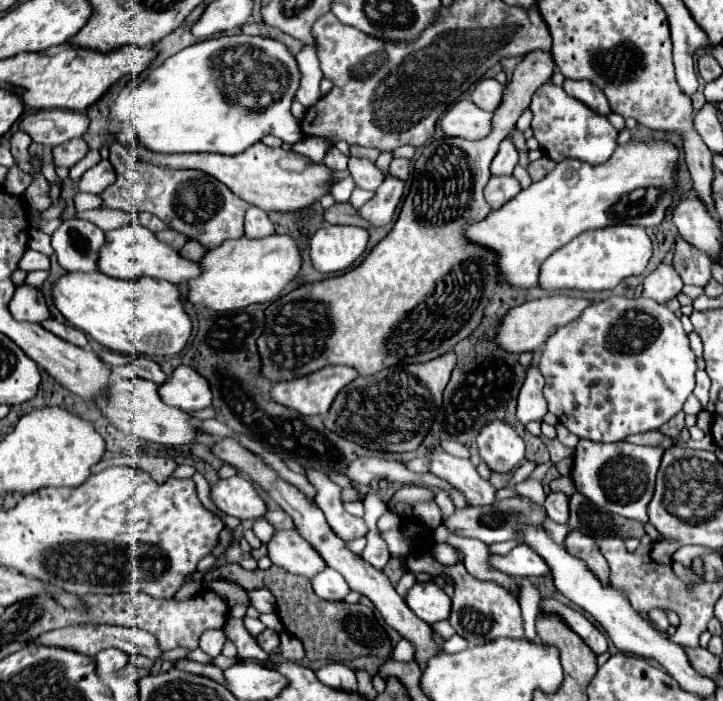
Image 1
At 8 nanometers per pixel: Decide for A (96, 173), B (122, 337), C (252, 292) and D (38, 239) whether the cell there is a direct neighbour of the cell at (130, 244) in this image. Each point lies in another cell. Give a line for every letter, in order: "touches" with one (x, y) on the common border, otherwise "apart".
A: apart
B: touches (138, 278)
C: touches (197, 276)
D: apart

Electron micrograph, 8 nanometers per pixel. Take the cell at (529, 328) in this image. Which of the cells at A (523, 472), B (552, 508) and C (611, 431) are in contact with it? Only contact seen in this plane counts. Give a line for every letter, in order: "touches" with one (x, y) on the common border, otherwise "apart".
A: apart
B: apart
C: touches (565, 324)

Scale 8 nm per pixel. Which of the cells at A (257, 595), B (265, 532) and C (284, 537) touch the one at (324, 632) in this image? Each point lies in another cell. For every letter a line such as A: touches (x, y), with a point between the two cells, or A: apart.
A: touches (270, 591)
B: apart
C: touches (290, 572)

